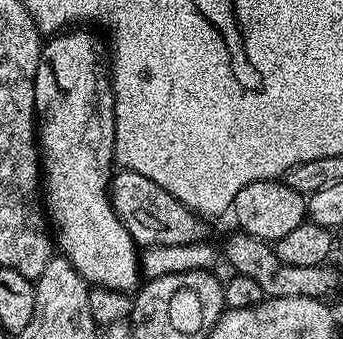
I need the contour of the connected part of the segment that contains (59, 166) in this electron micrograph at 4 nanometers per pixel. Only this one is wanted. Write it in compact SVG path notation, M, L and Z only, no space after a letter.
M65 30L53 35L52 40L43 45L40 50L38 74L34 78L34 98L36 99L36 122L38 125L38 155L42 165L42 200L46 205L46 216L50 221L51 231L54 233L54 244L82 274L82 278L89 284L98 288L109 288L119 292L131 293L141 283L140 260L136 257L138 245L132 240L130 230L122 226L118 214L112 208L112 198L109 192L110 181L114 175L114 153L116 151L116 95L112 93L112 77L109 65L106 63L106 48L100 45L100 40L92 30Z

